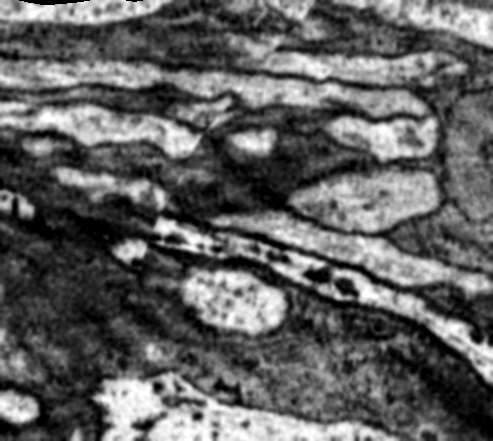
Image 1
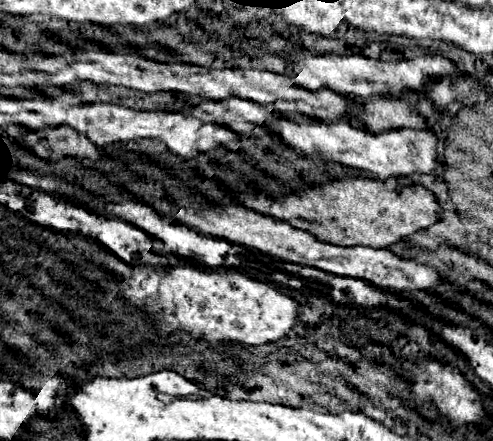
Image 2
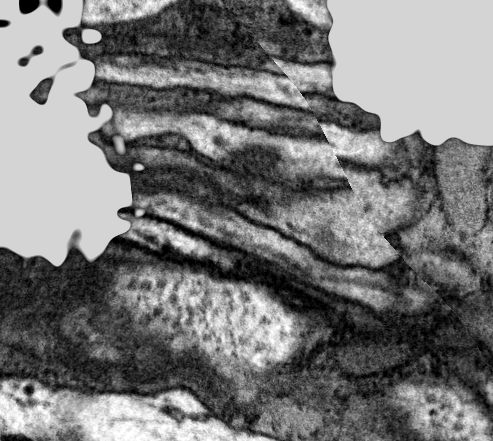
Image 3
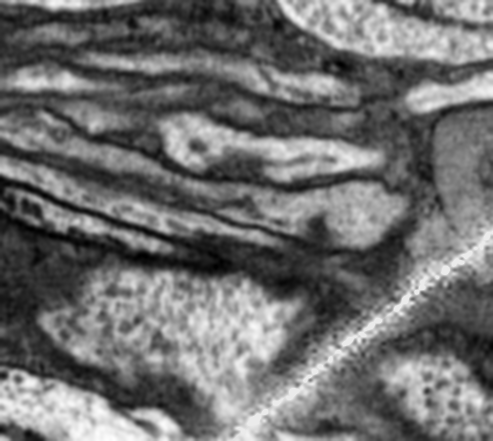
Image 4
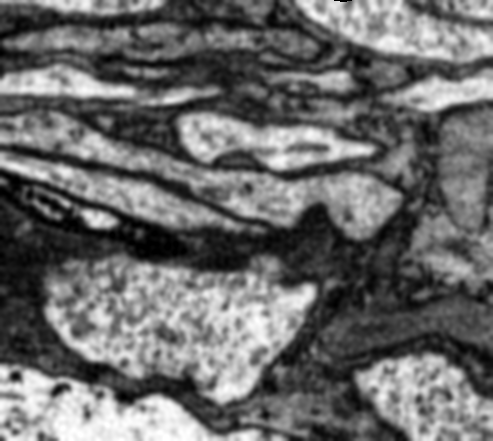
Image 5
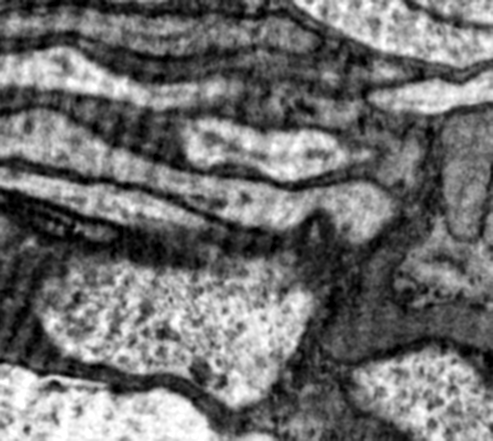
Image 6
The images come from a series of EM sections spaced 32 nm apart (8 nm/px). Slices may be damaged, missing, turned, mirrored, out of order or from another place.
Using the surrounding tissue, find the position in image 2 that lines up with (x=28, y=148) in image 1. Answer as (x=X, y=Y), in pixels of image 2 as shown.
(x=42, y=146)

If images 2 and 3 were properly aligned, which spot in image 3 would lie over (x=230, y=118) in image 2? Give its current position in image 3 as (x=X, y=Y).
(x=246, y=117)

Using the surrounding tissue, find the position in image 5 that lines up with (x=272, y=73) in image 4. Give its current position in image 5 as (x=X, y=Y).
(x=284, y=70)

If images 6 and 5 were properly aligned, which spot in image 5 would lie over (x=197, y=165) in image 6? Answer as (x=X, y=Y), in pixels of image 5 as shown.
(x=201, y=158)

